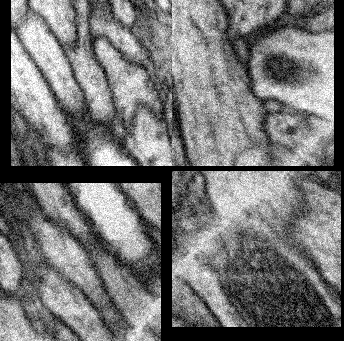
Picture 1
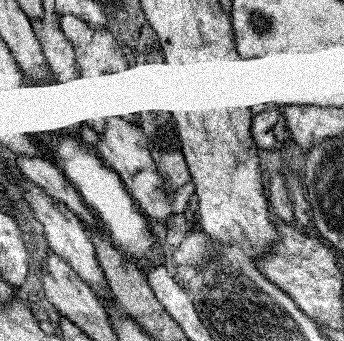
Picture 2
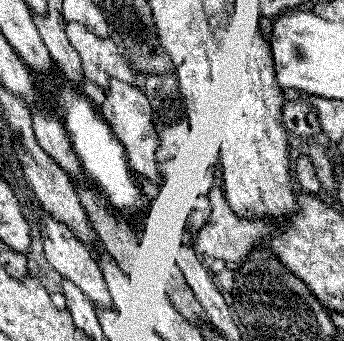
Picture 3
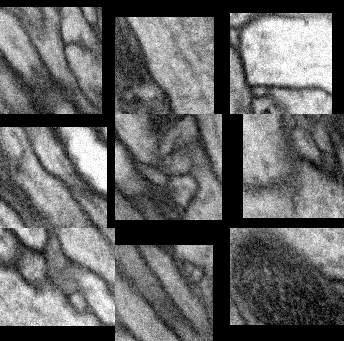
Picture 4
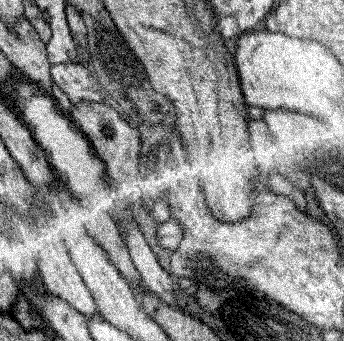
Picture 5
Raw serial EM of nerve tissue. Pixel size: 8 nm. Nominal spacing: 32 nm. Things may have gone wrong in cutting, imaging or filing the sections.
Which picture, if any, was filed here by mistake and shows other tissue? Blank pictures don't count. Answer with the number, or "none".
none

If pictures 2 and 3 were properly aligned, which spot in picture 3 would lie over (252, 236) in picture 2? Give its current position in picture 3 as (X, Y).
(279, 215)

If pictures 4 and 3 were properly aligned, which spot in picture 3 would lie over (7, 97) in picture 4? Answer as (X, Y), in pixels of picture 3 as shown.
(5, 73)

